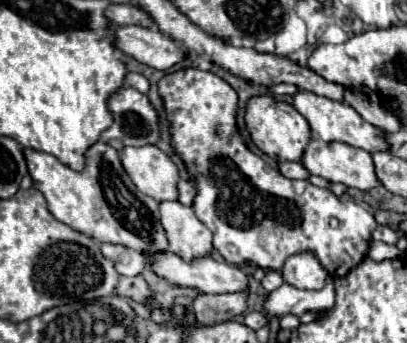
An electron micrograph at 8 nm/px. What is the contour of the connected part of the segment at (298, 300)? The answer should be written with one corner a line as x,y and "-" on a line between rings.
328,277
326,285
320,291
300,291
284,283
276,291
268,293
264,301
264,309
274,317
282,317
288,313
294,313
300,317
306,311
312,311
312,313
328,311
334,307
334,303
336,303
334,281
332,277

